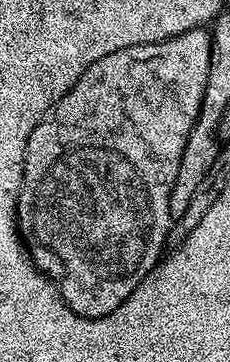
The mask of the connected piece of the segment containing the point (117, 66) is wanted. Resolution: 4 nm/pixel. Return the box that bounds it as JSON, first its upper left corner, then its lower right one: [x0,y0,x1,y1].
[18,28,212,317]

